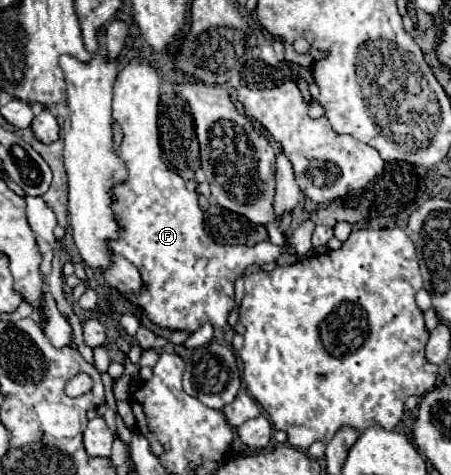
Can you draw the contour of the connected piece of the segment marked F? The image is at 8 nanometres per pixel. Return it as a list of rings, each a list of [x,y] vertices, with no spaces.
[[[130,61],[114,83],[112,117],[122,127],[124,139],[118,147],[120,159],[126,163],[128,177],[110,189],[112,213],[120,227],[118,239],[110,239],[106,245],[112,253],[132,261],[142,275],[142,289],[124,295],[130,303],[140,307],[144,315],[162,329],[194,333],[200,325],[212,323],[214,329],[222,329],[234,307],[234,281],[252,263],[274,263],[284,251],[268,241],[254,247],[248,245],[218,245],[204,229],[204,211],[198,205],[198,193],[188,191],[184,179],[170,171],[160,155],[158,141],[158,101],[160,101],[160,77],[148,61]]]

